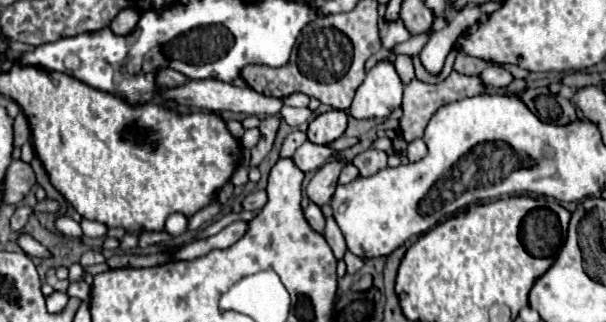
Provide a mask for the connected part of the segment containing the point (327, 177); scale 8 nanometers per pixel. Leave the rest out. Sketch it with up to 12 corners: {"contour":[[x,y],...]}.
{"contour":[[350,161],[324,163],[306,187],[312,203],[330,203]]}

